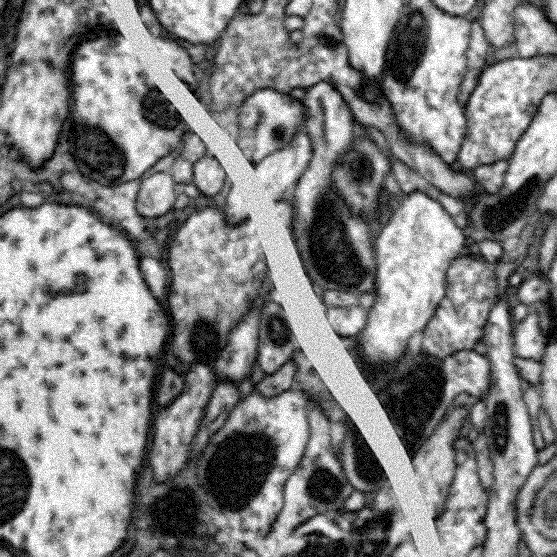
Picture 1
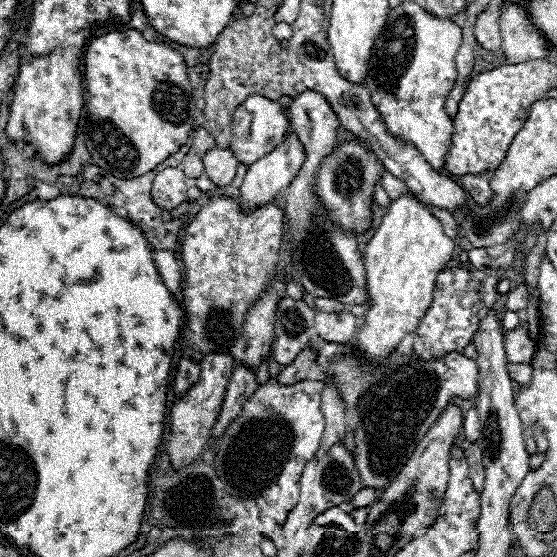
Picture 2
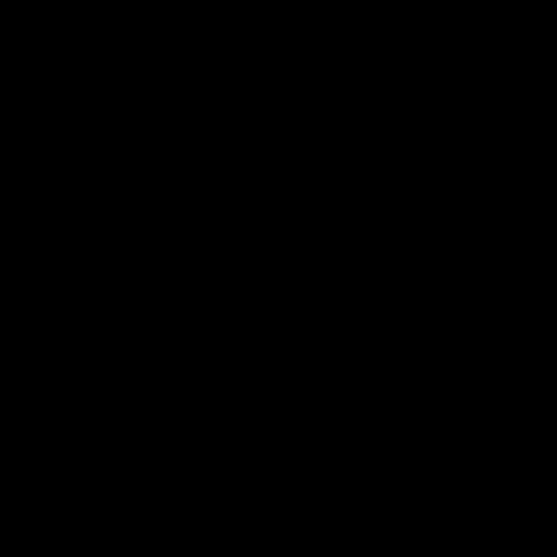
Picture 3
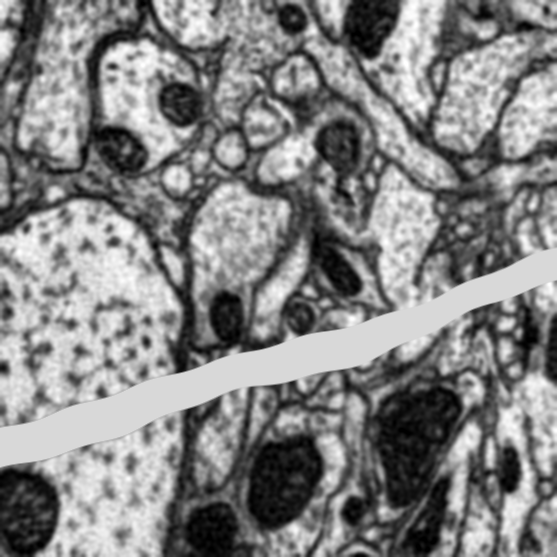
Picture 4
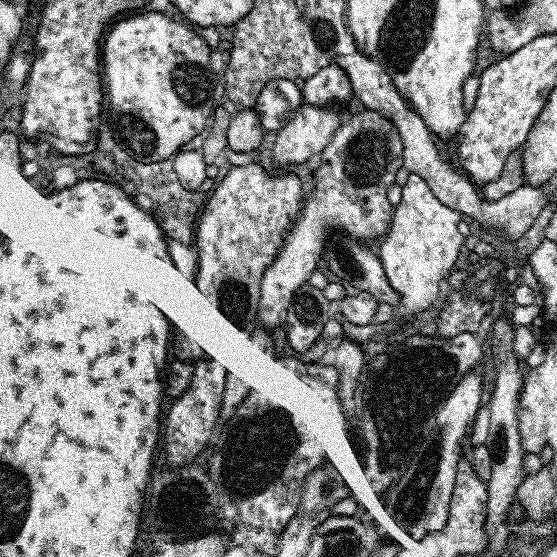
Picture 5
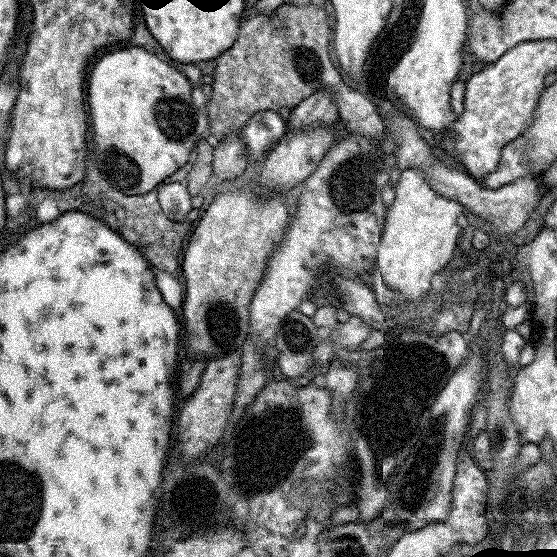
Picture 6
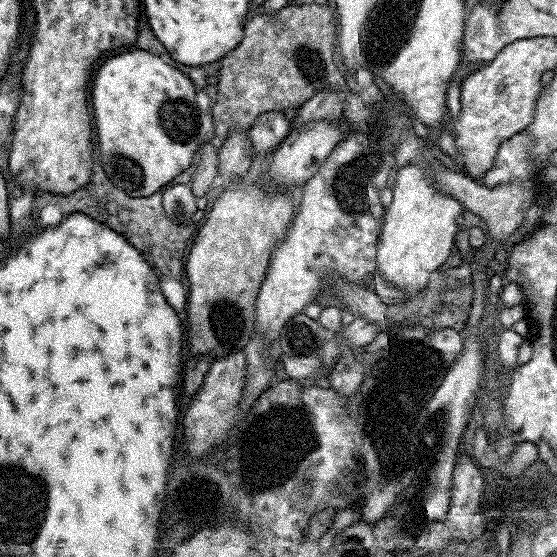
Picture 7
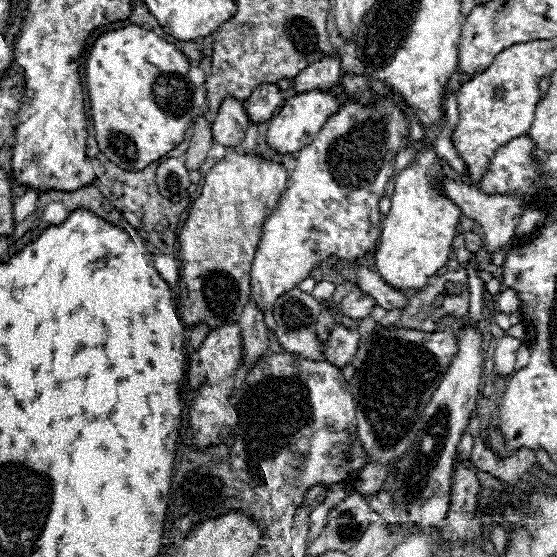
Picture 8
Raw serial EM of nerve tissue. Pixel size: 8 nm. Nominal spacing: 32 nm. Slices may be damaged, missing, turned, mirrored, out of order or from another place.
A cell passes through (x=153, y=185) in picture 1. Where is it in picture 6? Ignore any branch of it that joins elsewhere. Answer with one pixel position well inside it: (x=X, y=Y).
(x=175, y=201)

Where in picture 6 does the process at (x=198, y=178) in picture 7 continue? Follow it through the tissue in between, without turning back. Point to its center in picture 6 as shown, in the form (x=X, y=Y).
(x=202, y=171)

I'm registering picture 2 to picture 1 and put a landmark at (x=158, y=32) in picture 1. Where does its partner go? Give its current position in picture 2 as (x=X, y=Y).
(x=151, y=36)

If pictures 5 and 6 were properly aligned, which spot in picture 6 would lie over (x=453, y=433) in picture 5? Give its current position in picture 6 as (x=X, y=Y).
(x=450, y=424)

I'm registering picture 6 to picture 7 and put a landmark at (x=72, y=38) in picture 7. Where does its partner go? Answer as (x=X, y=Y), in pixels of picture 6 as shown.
(x=69, y=37)

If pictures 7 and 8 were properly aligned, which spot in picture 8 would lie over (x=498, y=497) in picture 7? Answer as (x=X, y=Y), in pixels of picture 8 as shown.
(x=495, y=501)

